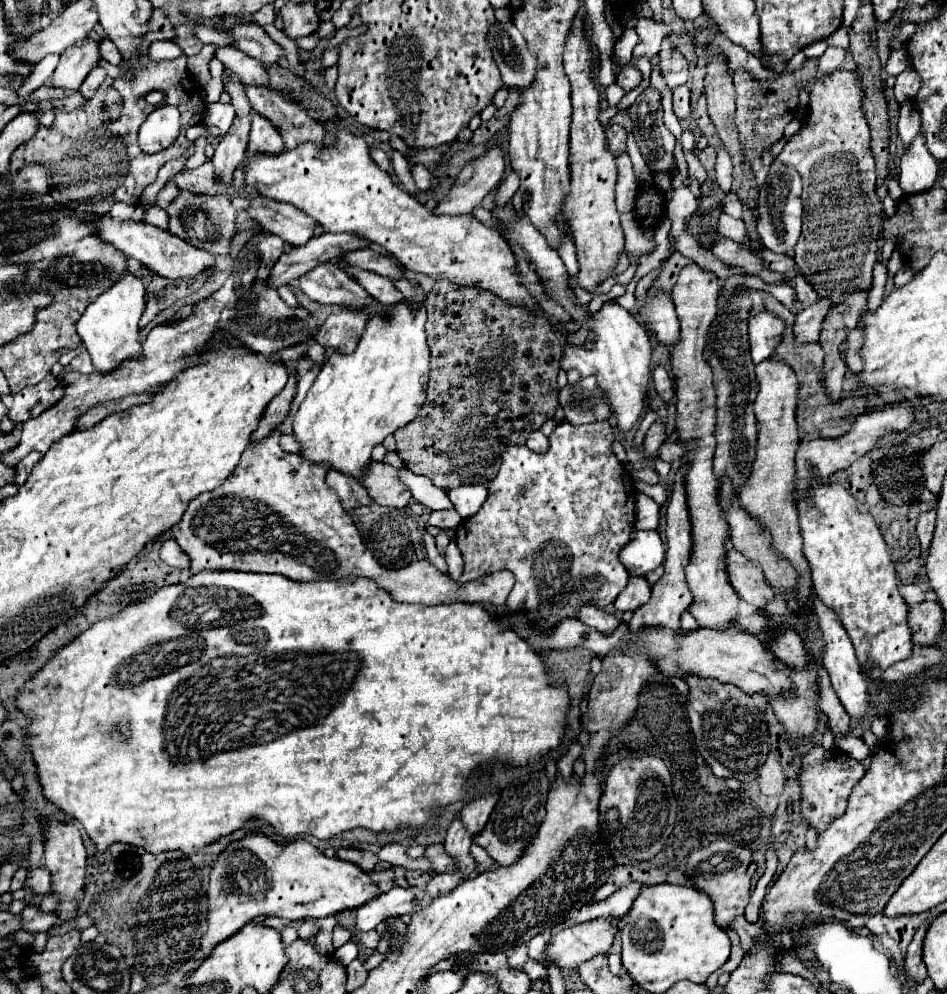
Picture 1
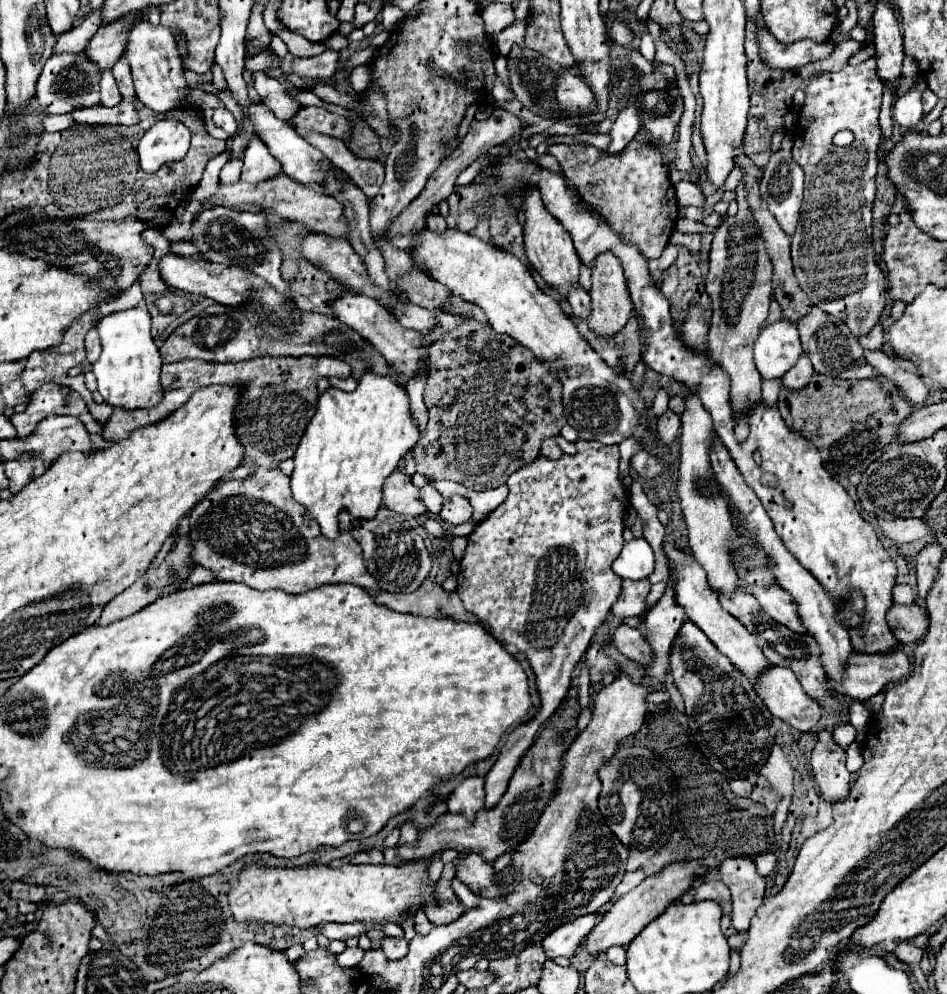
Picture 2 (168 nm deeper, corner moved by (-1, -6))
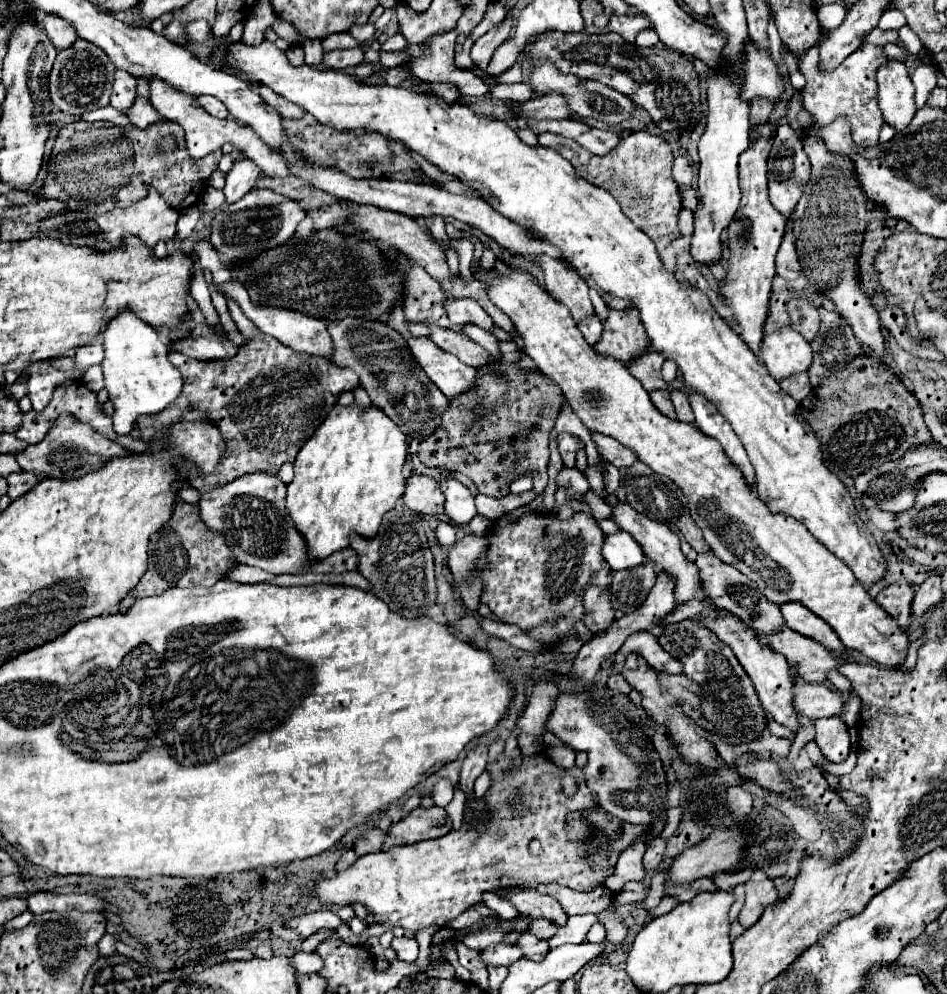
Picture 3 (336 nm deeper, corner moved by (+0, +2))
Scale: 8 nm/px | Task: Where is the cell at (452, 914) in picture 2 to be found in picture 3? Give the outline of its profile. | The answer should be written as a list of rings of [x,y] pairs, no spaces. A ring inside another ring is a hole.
[[[476,903],[472,907],[468,907],[464,913],[460,913],[456,919],[448,921],[446,927],[462,929],[462,927],[468,927],[468,925],[476,925],[476,921],[480,921],[480,917],[488,917],[488,915],[496,915],[496,913],[492,913],[484,903]]]

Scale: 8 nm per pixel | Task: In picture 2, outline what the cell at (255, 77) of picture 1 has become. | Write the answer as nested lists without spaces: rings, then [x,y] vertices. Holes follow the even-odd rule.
[[[253,73],[255,89],[259,91],[261,101],[283,121],[289,121],[301,107],[299,103],[289,97],[283,89],[283,85],[275,79],[269,79],[265,73]]]

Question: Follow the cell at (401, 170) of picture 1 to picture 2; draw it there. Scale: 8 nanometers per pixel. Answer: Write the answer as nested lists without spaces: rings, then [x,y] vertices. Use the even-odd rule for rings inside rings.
[[[430,213],[427,216],[426,221],[427,227],[434,231],[435,233],[443,233],[443,231],[447,228],[446,220],[440,214]]]

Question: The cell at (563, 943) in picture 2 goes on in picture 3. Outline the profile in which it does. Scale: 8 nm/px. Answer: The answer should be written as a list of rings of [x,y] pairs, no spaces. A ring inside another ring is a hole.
[[[534,919],[530,931],[532,931],[538,939],[550,939],[550,937],[558,931],[558,925],[556,925],[554,921],[548,921],[548,919]]]

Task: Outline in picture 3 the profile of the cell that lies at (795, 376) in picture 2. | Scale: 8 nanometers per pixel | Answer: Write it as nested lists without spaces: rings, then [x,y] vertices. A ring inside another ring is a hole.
[[[796,373],[796,375],[790,375],[786,379],[780,381],[780,387],[796,401],[802,401],[810,391],[812,391],[812,385],[810,385],[810,377],[808,373]]]

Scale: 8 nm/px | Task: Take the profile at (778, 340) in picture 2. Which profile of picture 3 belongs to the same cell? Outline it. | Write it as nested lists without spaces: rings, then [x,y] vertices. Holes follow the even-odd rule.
[[[794,329],[766,333],[760,351],[762,363],[776,381],[790,377],[792,373],[808,371],[812,363],[812,349],[808,341],[804,341],[804,337],[800,337]]]

